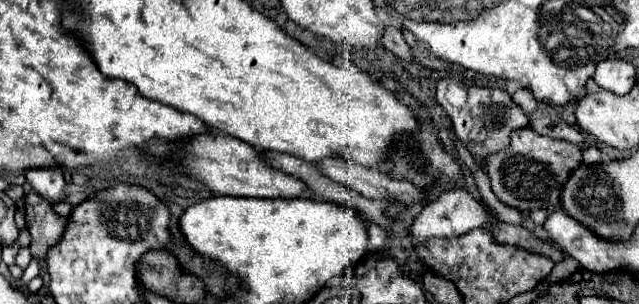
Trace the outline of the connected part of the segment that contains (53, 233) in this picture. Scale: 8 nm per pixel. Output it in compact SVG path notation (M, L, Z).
M27 193L25 215L31 233L31 257L39 259L39 267L47 267L47 251L63 237L67 227L67 217L55 213L53 205L39 197L37 193Z

